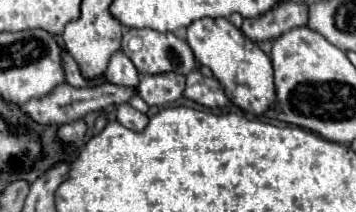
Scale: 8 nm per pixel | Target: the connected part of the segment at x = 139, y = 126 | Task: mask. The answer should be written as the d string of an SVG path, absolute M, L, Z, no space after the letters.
M123 103L117 107L117 121L121 125L125 125L127 129L133 129L133 131L143 131L149 123L149 117L139 113L137 109L133 109L129 103Z

